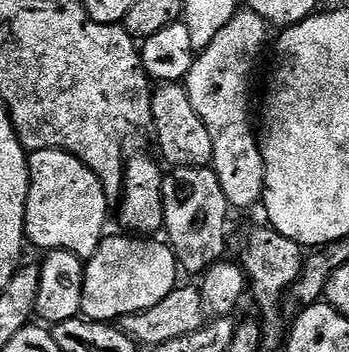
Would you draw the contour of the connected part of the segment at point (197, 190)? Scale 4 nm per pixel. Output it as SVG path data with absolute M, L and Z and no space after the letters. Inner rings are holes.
M193 167L192 169L171 169L163 179L163 229L167 233L166 240L175 251L175 260L182 272L202 275L213 265L224 260L223 252L227 249L227 213L229 206L225 199L225 191L221 191L221 183L217 179L214 168Z

